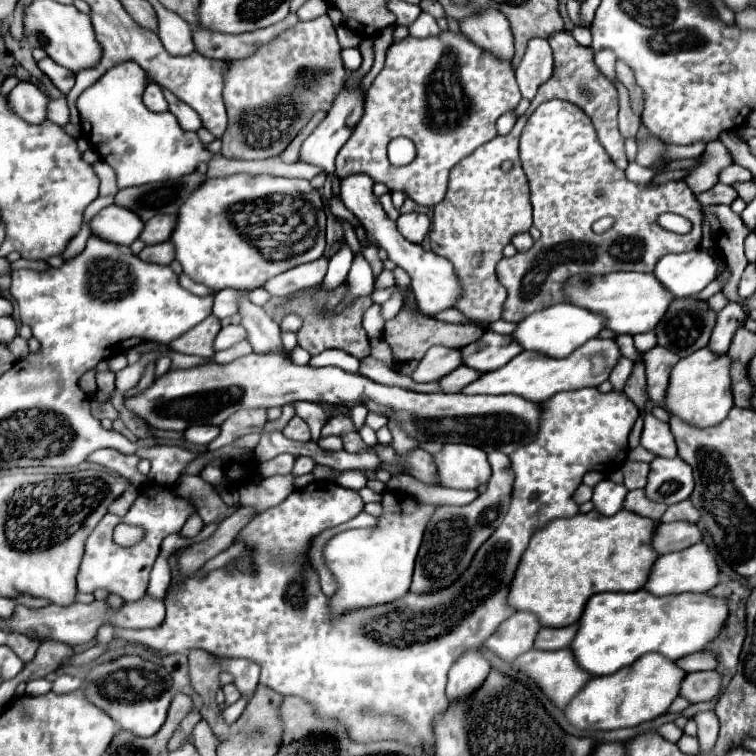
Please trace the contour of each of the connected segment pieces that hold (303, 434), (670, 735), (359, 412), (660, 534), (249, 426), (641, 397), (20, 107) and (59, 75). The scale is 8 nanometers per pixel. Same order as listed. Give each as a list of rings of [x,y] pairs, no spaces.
[[[292,417],[282,433],[284,437],[294,439],[294,441],[310,441],[310,429],[300,417]]]
[[[666,723],[666,725],[662,725],[662,727],[658,729],[658,735],[660,735],[660,737],[664,737],[666,741],[676,743],[676,741],[682,737],[682,731],[680,731],[674,723]]]
[[[356,405],[356,407],[352,407],[350,416],[352,417],[352,421],[354,421],[354,425],[356,425],[356,429],[360,429],[360,427],[365,424],[368,413],[368,407],[364,407],[364,405]]]
[[[674,521],[674,523],[658,525],[652,545],[660,555],[664,555],[664,553],[672,553],[672,551],[682,551],[700,541],[702,541],[702,531],[696,523]]]
[[[242,409],[242,413],[234,413],[220,427],[220,435],[208,445],[208,451],[216,451],[224,445],[234,443],[238,437],[262,431],[266,423],[266,409]]]
[[[636,363],[634,365],[634,373],[626,383],[624,393],[628,395],[630,401],[634,401],[634,405],[642,411],[648,403],[648,393],[646,393],[646,375],[644,375],[644,365]]]
[[[20,81],[8,95],[10,107],[22,117],[24,121],[30,123],[42,123],[46,119],[46,107],[48,107],[48,97],[42,93],[34,83]]]
[[[50,57],[42,59],[42,61],[38,63],[38,67],[40,67],[42,73],[46,73],[46,75],[50,77],[50,81],[52,81],[64,95],[74,87],[74,73],[72,73],[70,69],[60,67],[60,65],[54,63]]]

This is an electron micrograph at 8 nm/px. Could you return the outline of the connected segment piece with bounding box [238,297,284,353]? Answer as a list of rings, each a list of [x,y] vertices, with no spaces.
[[[242,297],[238,303],[238,313],[242,317],[242,327],[248,331],[248,341],[256,353],[266,353],[270,349],[284,349],[280,341],[280,325],[264,313],[262,307]]]

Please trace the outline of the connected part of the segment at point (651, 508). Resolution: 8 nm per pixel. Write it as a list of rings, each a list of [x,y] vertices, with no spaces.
[[[634,489],[634,491],[628,491],[626,499],[624,499],[624,509],[628,511],[634,511],[642,517],[648,517],[648,519],[654,519],[654,521],[660,521],[662,513],[668,509],[666,505],[662,503],[654,503],[654,501],[648,501],[644,497],[644,489]]]

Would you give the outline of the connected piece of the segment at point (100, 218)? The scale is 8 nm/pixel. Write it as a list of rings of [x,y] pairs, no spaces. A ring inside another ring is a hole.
[[[110,205],[92,219],[90,227],[98,237],[106,237],[108,241],[114,241],[118,245],[132,245],[140,237],[144,221],[130,209]]]

